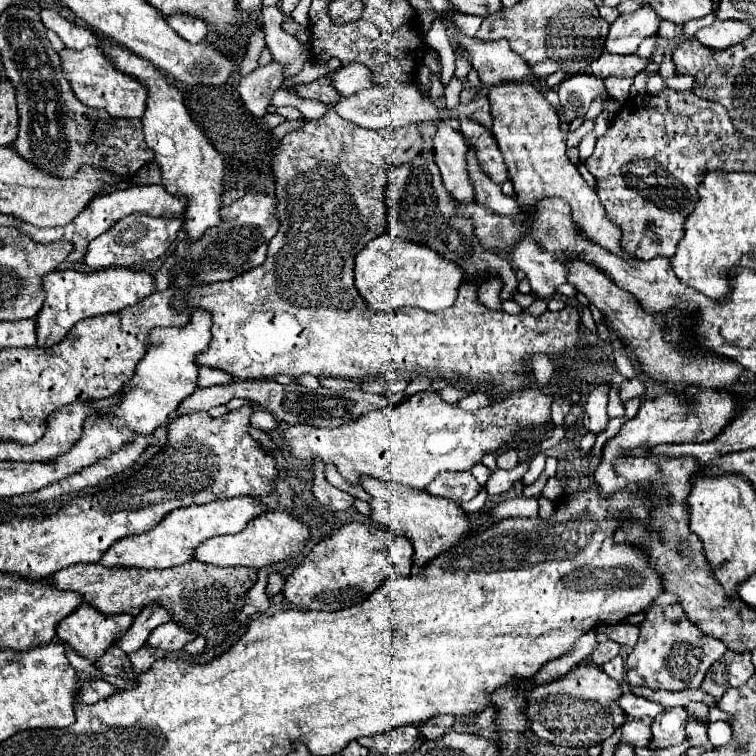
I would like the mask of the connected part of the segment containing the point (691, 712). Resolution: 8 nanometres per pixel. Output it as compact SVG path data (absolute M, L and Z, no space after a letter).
M690 702L688 706L684 706L684 710L690 718L696 718L698 722L708 722L708 706L702 702Z

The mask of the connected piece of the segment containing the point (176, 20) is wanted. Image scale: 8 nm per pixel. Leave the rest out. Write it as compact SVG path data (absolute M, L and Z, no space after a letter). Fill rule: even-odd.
M174 14L168 18L168 24L174 28L174 32L178 36L182 36L184 40L188 40L190 44L200 44L206 40L208 28L206 24L196 18L196 16L186 16L186 14Z

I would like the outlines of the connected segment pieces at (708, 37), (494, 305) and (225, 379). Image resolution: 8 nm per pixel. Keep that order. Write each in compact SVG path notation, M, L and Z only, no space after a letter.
M714 20L712 26L702 28L696 32L696 38L700 44L708 46L708 48L728 48L732 44L738 44L742 40L746 40L746 36L750 36L752 26L744 24L744 22L736 22L736 20Z
M494 276L494 278L484 280L484 282L478 286L478 298L480 298L480 302L482 302L486 308L502 310L502 298L500 298L502 286L504 286L504 284L502 284L502 278L500 278L500 276Z
M202 366L200 376L198 376L198 388L208 388L208 386L216 386L216 384L230 384L232 380L234 380L234 376L228 372L222 372L220 368Z

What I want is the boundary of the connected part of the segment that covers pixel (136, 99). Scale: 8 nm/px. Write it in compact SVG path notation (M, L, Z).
M88 46L84 50L62 50L60 52L64 74L74 90L74 96L90 108L104 108L114 118L142 118L146 112L148 88L134 76L120 72L110 58L96 46Z

